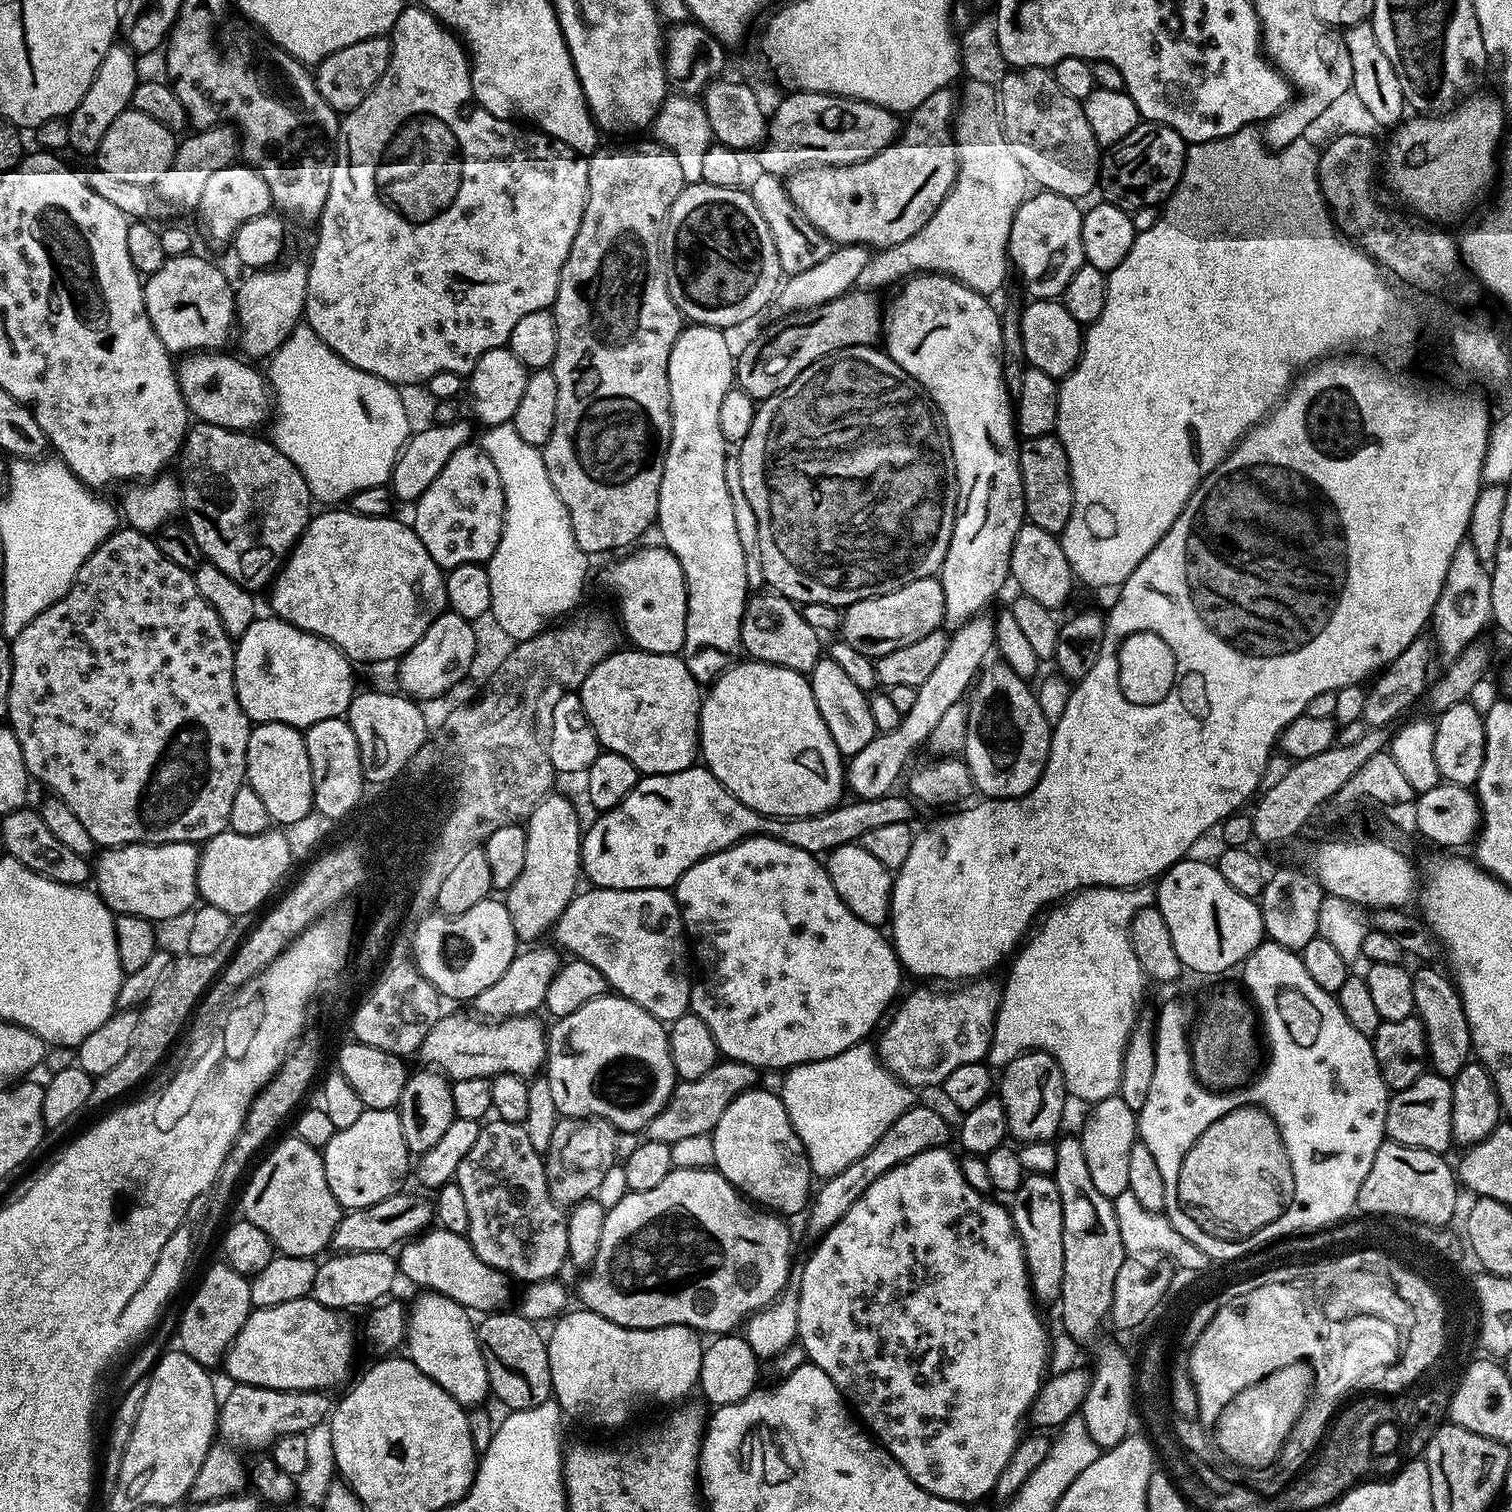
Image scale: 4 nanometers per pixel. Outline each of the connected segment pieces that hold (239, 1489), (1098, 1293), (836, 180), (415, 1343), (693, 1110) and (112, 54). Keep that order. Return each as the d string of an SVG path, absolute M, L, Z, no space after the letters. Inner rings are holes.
M233 1383L231 1385L232 1389L228 1392L228 1397L223 1397L222 1403L218 1408L218 1419L216 1422L216 1435L213 1439L210 1450L206 1454L206 1458L202 1462L202 1466L198 1470L198 1478L194 1478L192 1483L192 1490L190 1493L190 1500L192 1504L205 1504L206 1502L214 1502L215 1500L221 1500L227 1496L238 1496L245 1491L246 1488L246 1464L240 1461L240 1452L260 1452L263 1450L271 1449L272 1442L277 1440L280 1436L285 1436L286 1434L308 1434L311 1433L311 1428L316 1428L320 1423L327 1421L329 1419L330 1413L334 1407L333 1401L328 1401L329 1398L325 1393L322 1392L287 1392L286 1390L274 1390L273 1388L263 1388L262 1386L254 1386L253 1384L238 1384Z
M1061 1135L1055 1141L1056 1165L1050 1174L1058 1186L1058 1194L1062 1198L1062 1286L1060 1287L1060 1320L1064 1323L1063 1331L1078 1342L1092 1340L1100 1332L1100 1323L1109 1319L1108 1311L1114 1298L1114 1278L1118 1278L1118 1269L1125 1258L1122 1234L1118 1230L1115 1203L1094 1187L1090 1178L1090 1170L1086 1166L1086 1154L1082 1151L1079 1135Z
M951 87L939 88L934 90L934 94L930 94L930 98L926 98L926 102L922 102L922 106L918 106L914 111L907 113L906 119L903 121L900 129L900 135L896 137L893 144L888 146L886 150L882 150L870 158L866 162L851 164L850 166L828 166L826 168L801 168L799 172L792 173L787 177L786 187L790 194L790 202L794 202L794 206L798 206L798 210L802 210L802 214L806 218L806 222L810 222L818 231L829 240L833 245L842 244L862 244L872 250L881 248L889 248L890 246L898 246L898 242L906 242L906 238L910 238L914 234L918 234L918 230L922 230L922 226L926 226L926 222L930 222L930 218L938 210L938 206L942 206L942 202L946 198L946 194L951 190L952 184L956 180L956 142L954 139L954 121L958 115L958 96L952 93ZM826 192L830 194L830 204L824 202Z
M424 1290L419 1295L420 1297L413 1302L412 1308L410 1304L407 1309L407 1359L411 1360L414 1366L418 1366L418 1370L422 1370L422 1374L426 1374L431 1380L438 1382L438 1386L442 1386L442 1390L446 1390L446 1394L450 1394L450 1398L454 1398L465 1406L483 1405L484 1399L489 1399L490 1396L488 1371L486 1370L484 1356L480 1352L480 1343L476 1337L476 1324L474 1320L471 1320L473 1317L470 1315L469 1309L437 1292Z
M721 1059L702 1078L693 1080L680 1080L672 1090L672 1097L666 1102L666 1106L649 1122L646 1129L647 1139L654 1142L666 1142L674 1144L681 1142L682 1138L691 1138L695 1135L709 1135L715 1130L718 1118L734 1102L738 1094L748 1091L757 1083L757 1069L751 1068L737 1060Z
M114 46L106 54L106 58L102 58L102 66L98 66L94 82L90 82L90 90L86 90L82 101L67 117L70 130L68 145L71 151L88 154L88 156L95 155L100 148L102 138L105 137L106 130L110 128L115 118L129 109L138 83L136 61L138 61L137 57L127 46Z

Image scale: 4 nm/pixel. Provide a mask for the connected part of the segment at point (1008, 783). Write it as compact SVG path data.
M985 663L981 668L974 681L974 691L966 700L968 721L962 759L968 765L975 791L981 792L981 797L1023 798L1044 773L1052 745L1052 728L1038 706L1029 681L1014 674L1006 663L992 663Z

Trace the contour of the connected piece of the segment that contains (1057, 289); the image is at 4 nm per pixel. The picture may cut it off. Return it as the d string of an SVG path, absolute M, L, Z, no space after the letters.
M1036 190L1024 199L1014 214L1014 222L1010 226L1008 239L1008 259L1011 267L1020 276L1024 276L1024 284L1028 287L1029 297L1037 300L1050 300L1063 297L1070 278L1085 264L1082 250L1082 222L1084 212L1077 201L1066 198L1062 194Z

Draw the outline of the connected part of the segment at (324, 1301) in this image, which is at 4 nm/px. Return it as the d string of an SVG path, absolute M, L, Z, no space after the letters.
M342 1252L329 1257L329 1260L321 1259L317 1263L314 1286L310 1293L311 1299L327 1308L367 1309L383 1301L389 1295L387 1292L395 1286L396 1280L398 1281L398 1260L392 1252Z

